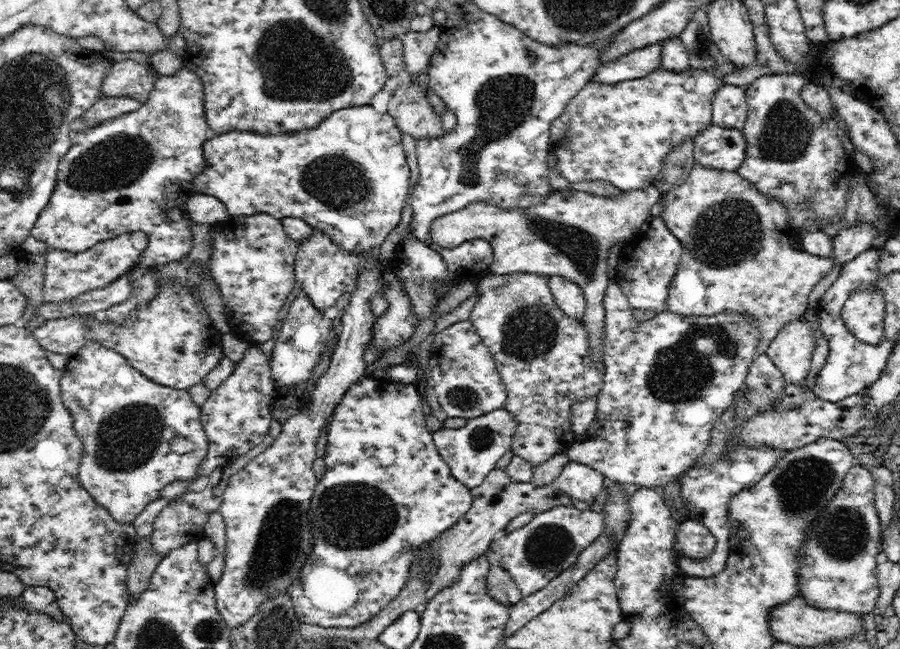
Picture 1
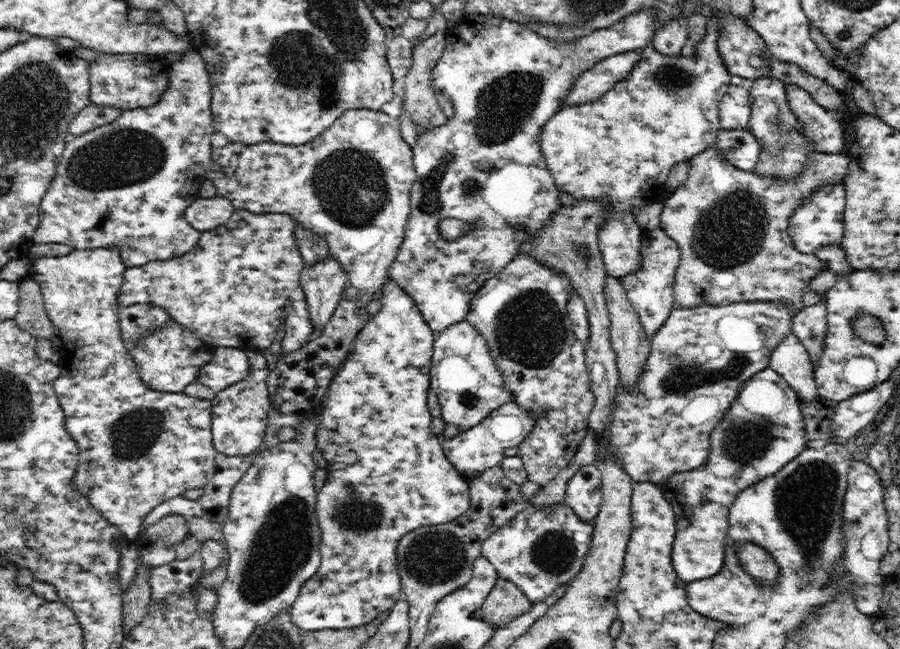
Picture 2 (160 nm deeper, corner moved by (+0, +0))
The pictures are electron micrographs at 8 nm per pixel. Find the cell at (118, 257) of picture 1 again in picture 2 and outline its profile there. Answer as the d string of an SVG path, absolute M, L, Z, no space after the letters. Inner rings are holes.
M117 246L112 248L90 248L84 250L72 250L65 256L30 256L33 263L33 272L36 276L36 281L43 295L43 304L48 314L49 320L55 328L55 335L62 341L62 344L57 352L58 358L55 359L57 365L61 368L60 376L54 381L53 389L55 390L57 399L66 416L65 427L68 434L77 442L79 448L78 466L73 478L73 487L78 491L80 496L86 498L98 512L108 519L110 524L117 526L131 541L135 542L140 532L142 520L146 518L150 510L153 510L162 502L180 496L183 492L190 488L204 488L212 476L214 476L215 458L218 452L213 445L212 438L212 410L211 400L199 399L193 396L188 396L184 392L158 392L152 390L144 384L144 381L139 375L138 367L134 362L134 357L129 354L122 341L120 332L119 311L119 295L125 280L126 265L123 263L120 251Z

